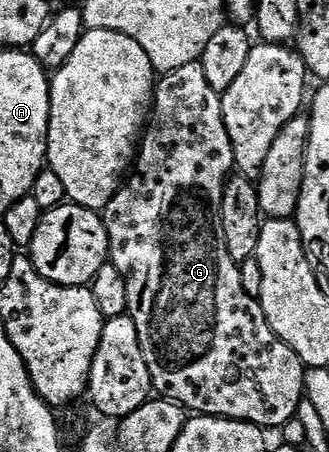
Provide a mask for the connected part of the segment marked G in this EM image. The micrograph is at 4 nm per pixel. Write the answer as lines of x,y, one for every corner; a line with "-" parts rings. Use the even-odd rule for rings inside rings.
200,62
183,65
183,69
175,69
171,73
160,76
156,80
151,104
151,114
139,143
135,166
131,174
122,182
115,197
106,205
103,218
107,237
109,238
109,258
123,273
127,281
127,314
135,321
135,329
139,333
139,345
143,349
143,361
147,361
147,369
151,373
153,390
158,396
171,399
175,403
197,415
216,415
218,419
244,419
262,429
280,429
287,421
298,418
297,411
306,398
305,372
307,370
296,353
283,342
271,329
267,317
263,313
260,302
243,289
241,268
227,253
227,245
221,239
221,206
223,205
223,189
230,175
234,174
233,146
231,137
227,137
227,125
223,121
221,95
211,89
207,81
207,73
203,73

